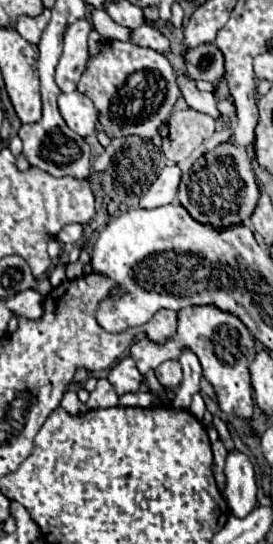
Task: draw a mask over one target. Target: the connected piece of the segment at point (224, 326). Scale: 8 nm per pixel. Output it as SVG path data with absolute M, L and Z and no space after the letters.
M195 306L179 310L177 314L177 332L165 344L153 344L147 336L137 340L131 346L131 358L135 360L139 372L157 368L165 360L177 360L183 346L189 346L203 366L203 376L213 384L217 394L217 404L225 414L235 414L237 418L251 420L253 416L253 388L249 382L249 364L255 358L255 342L245 324L227 312L221 312L213 306Z

